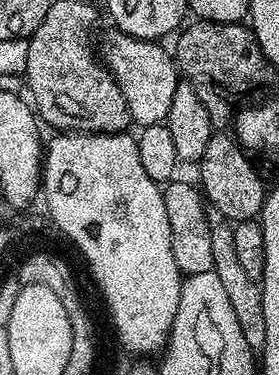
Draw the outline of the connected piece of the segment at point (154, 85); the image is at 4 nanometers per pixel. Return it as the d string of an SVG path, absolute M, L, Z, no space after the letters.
M112 29L104 39L102 62L116 79L118 89L122 89L122 97L126 97L126 105L130 109L133 124L140 127L165 122L170 111L170 101L174 101L178 68L173 56L169 52L167 55L160 46L159 42L136 39L119 29Z

